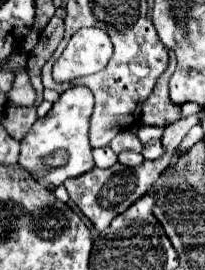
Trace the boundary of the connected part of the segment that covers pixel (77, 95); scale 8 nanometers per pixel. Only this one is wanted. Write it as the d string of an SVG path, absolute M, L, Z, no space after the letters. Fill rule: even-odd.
M73 86L73 88L65 90L59 96L59 100L53 104L49 114L39 118L33 124L33 128L29 130L29 134L21 140L19 164L33 178L37 178L37 182L41 182L41 186L45 186L45 188L59 186L59 184L63 184L63 180L79 176L79 174L85 174L85 172L89 172L95 166L93 156L91 156L89 138L87 138L89 114L91 112L93 112L93 94L91 94L91 90L85 88L85 86ZM55 150L65 150L69 154L69 162L63 164L61 168L47 168L45 158L51 156Z

